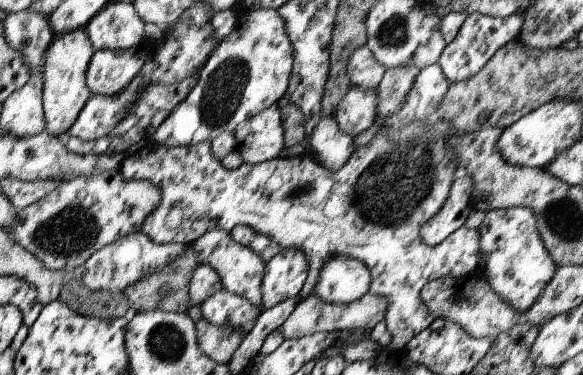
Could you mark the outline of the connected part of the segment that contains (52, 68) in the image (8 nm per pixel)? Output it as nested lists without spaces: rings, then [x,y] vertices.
[[[84,29],[70,32],[52,45],[46,52],[43,73],[43,110],[47,121],[47,133],[66,140],[67,130],[78,120],[79,114],[91,100],[87,87],[87,73],[95,56],[90,36]]]

